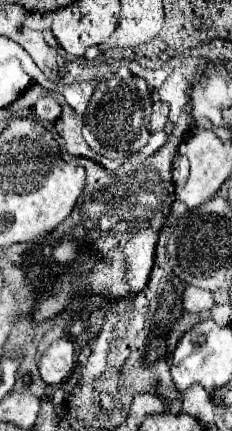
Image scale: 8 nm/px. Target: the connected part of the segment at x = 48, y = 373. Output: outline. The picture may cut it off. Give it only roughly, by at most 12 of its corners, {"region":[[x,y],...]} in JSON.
{"region":[[54,340],[38,362],[46,384],[62,384],[74,370],[74,346]]}

